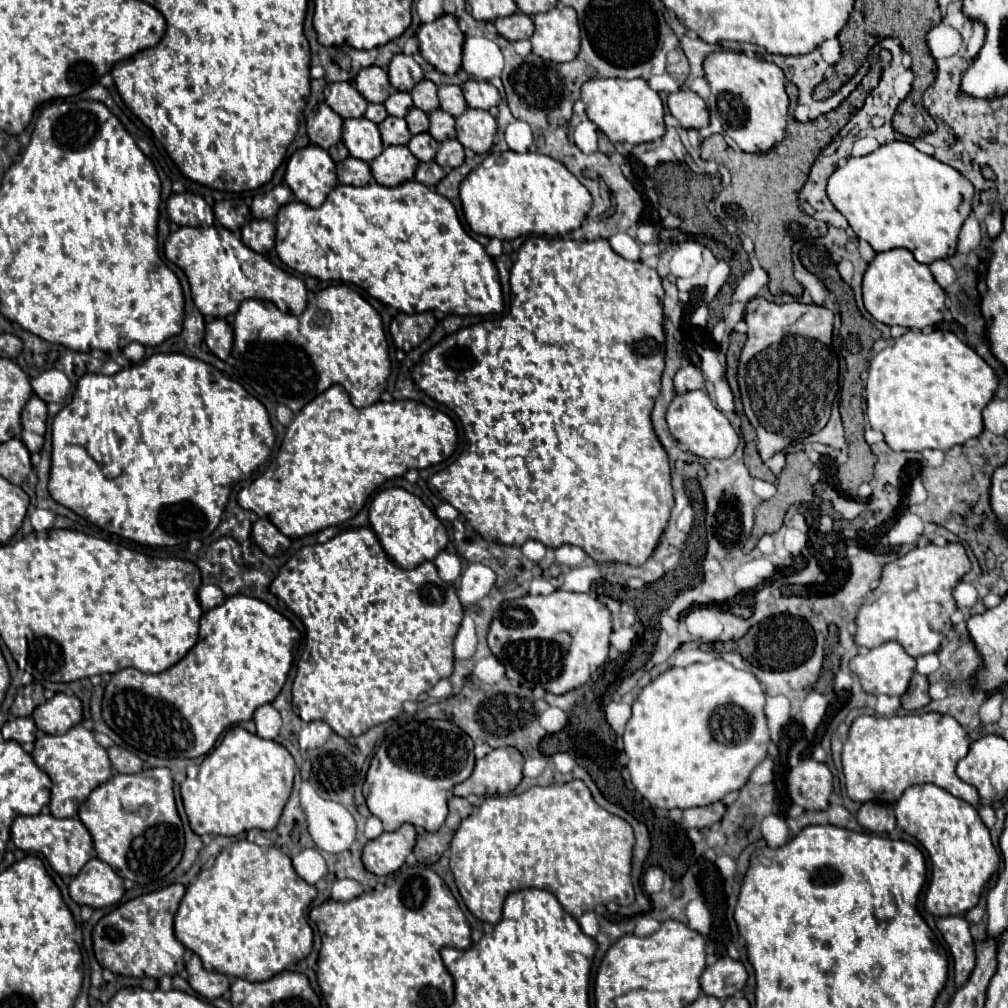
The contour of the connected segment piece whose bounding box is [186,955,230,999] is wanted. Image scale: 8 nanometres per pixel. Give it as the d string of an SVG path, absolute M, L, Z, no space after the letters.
M192 955L190 961L186 963L186 971L188 971L188 983L190 987L206 997L206 999L216 999L222 997L228 989L230 989L230 979L222 973L214 973L214 971L206 971L202 967L202 961L198 955Z

